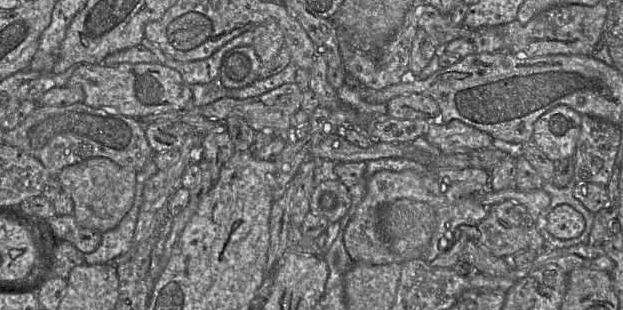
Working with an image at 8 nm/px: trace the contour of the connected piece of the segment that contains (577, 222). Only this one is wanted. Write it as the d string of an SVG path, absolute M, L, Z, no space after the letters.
M561 204L547 211L545 226L555 238L567 240L579 237L585 229L585 219L568 204Z

